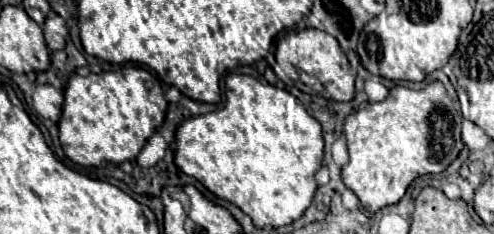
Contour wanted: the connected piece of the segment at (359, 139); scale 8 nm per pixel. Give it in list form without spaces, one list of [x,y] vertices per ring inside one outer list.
[[[431,82],[429,86],[421,88],[421,90],[411,90],[411,88],[405,88],[405,86],[395,86],[389,90],[389,96],[383,100],[383,102],[377,102],[377,104],[367,104],[365,108],[353,112],[347,116],[345,120],[345,138],[347,138],[347,146],[349,146],[349,162],[343,166],[341,174],[343,174],[343,182],[347,188],[351,188],[357,198],[361,200],[361,206],[367,210],[367,212],[379,212],[381,208],[385,206],[391,206],[391,204],[397,204],[403,196],[405,196],[405,190],[407,186],[417,178],[417,176],[423,176],[423,174],[429,174],[429,172],[443,172],[445,168],[449,168],[449,164],[459,156],[459,152],[463,150],[463,142],[461,142],[461,112],[455,110],[453,106],[453,100],[447,96],[445,92],[445,86],[441,82]]]

